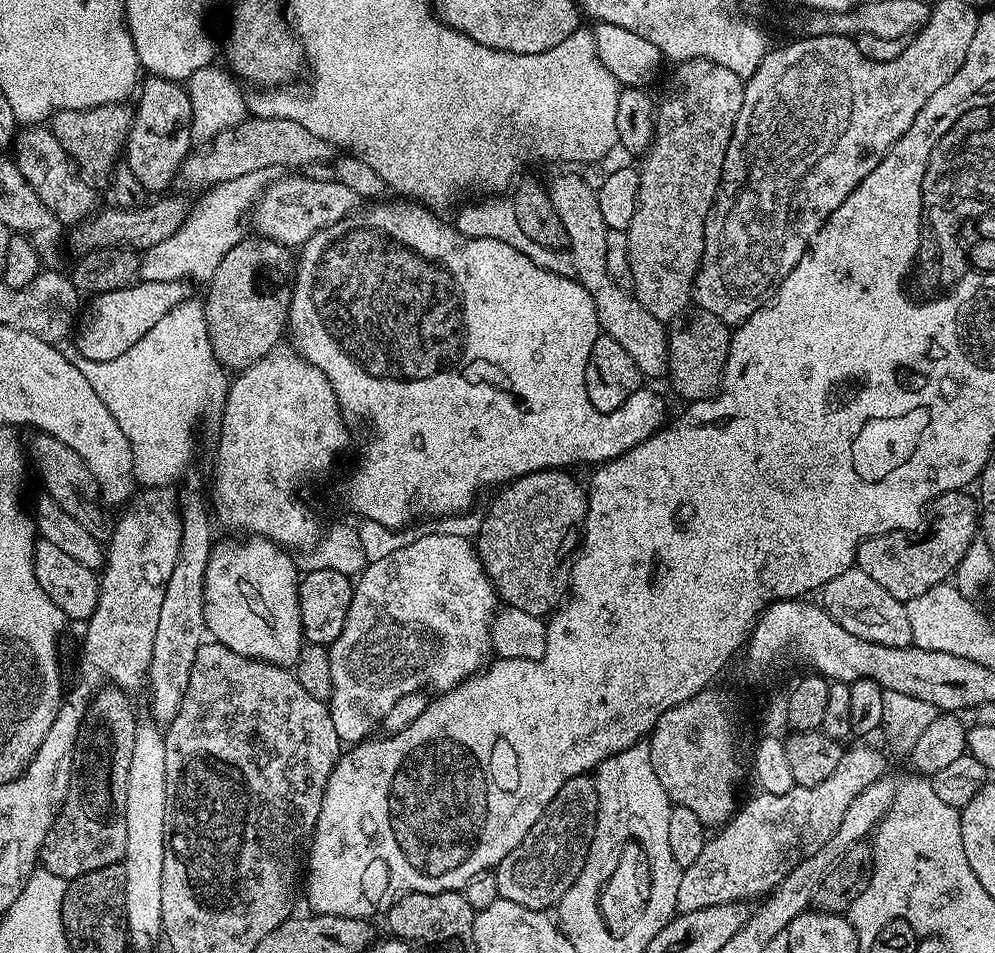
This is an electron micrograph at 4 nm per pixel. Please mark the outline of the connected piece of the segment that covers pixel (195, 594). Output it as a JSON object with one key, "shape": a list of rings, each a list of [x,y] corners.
{"shape":[[[192,488],[182,496],[180,520],[184,524],[182,546],[178,562],[174,564],[174,574],[170,574],[170,582],[166,584],[164,601],[158,610],[158,630],[154,630],[154,650],[146,673],[147,687],[152,687],[152,712],[157,716],[155,719],[164,726],[171,724],[178,714],[178,706],[190,682],[190,666],[194,666],[194,658],[206,640],[204,579],[214,547],[214,520],[209,505],[208,508],[204,505],[204,496],[198,489]]]}

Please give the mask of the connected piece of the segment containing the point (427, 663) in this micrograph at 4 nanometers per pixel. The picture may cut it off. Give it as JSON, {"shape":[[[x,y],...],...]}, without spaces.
{"shape":[[[432,530],[429,531],[429,536],[420,536],[417,540],[412,540],[409,544],[404,544],[401,548],[396,548],[393,552],[378,557],[377,560],[375,557],[355,581],[350,602],[350,614],[346,614],[346,626],[342,626],[342,634],[338,634],[338,638],[334,638],[334,642],[327,645],[330,654],[330,678],[334,681],[334,686],[332,687],[332,697],[326,703],[334,718],[334,730],[338,730],[340,741],[345,745],[355,746],[361,740],[369,739],[375,733],[372,731],[378,728],[383,721],[385,714],[406,694],[427,689],[429,688],[427,684],[433,688],[433,693],[448,692],[452,688],[457,688],[468,677],[475,676],[489,663],[490,657],[493,655],[492,619],[496,616],[497,611],[496,588],[490,582],[480,561],[480,555],[477,554],[471,539],[440,534]]]}

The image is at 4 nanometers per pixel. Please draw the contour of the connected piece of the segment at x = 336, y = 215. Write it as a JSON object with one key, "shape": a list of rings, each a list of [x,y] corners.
{"shape":[[[288,174],[288,177],[265,187],[262,197],[250,212],[250,219],[259,237],[276,241],[287,248],[298,248],[318,230],[336,225],[338,221],[353,215],[361,204],[360,196],[335,178],[314,180],[302,177],[302,174]]]}

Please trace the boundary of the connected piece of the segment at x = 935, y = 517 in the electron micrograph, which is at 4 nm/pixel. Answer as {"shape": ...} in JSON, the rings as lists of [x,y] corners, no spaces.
{"shape":[[[957,490],[932,501],[924,513],[923,524],[914,532],[887,532],[863,540],[856,551],[855,567],[870,574],[882,590],[905,602],[926,594],[930,586],[945,583],[978,538],[978,504],[968,494]]]}

